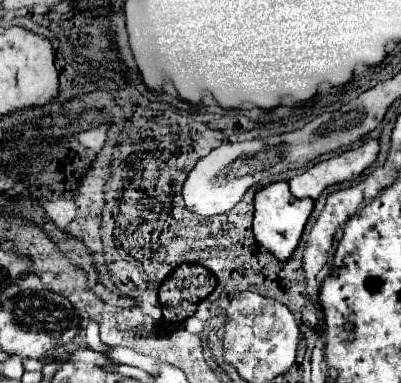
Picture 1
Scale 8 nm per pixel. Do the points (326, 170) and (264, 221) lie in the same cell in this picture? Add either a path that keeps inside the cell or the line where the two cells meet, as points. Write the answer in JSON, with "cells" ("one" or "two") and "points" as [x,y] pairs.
{"cells":"two","points":[[288,182],[291,193],[293,193],[295,197],[298,197],[299,199],[311,198],[314,200]]}

